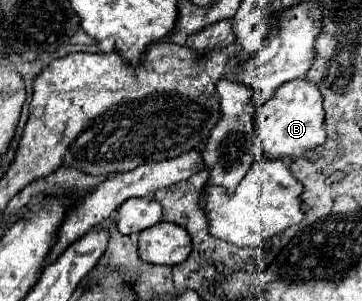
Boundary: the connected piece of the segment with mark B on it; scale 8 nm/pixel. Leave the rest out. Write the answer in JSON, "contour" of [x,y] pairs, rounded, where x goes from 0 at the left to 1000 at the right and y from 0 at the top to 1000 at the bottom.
{"contour":[[[815,259],[776,279],[760,299],[760,319],[710,359],[704,372],[704,425],[721,452],[721,485],[738,525],[809,525],[837,518],[854,498],[887,485],[898,472],[898,419],[892,419],[892,319],[876,279],[859,279],[848,259]]]}

